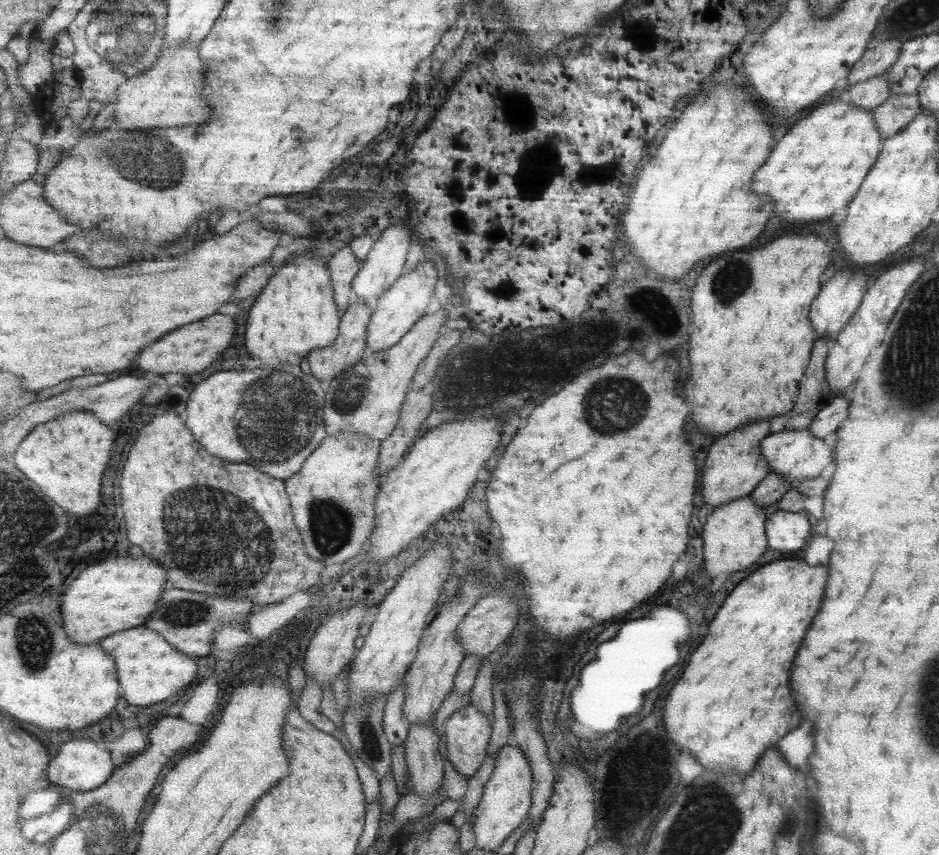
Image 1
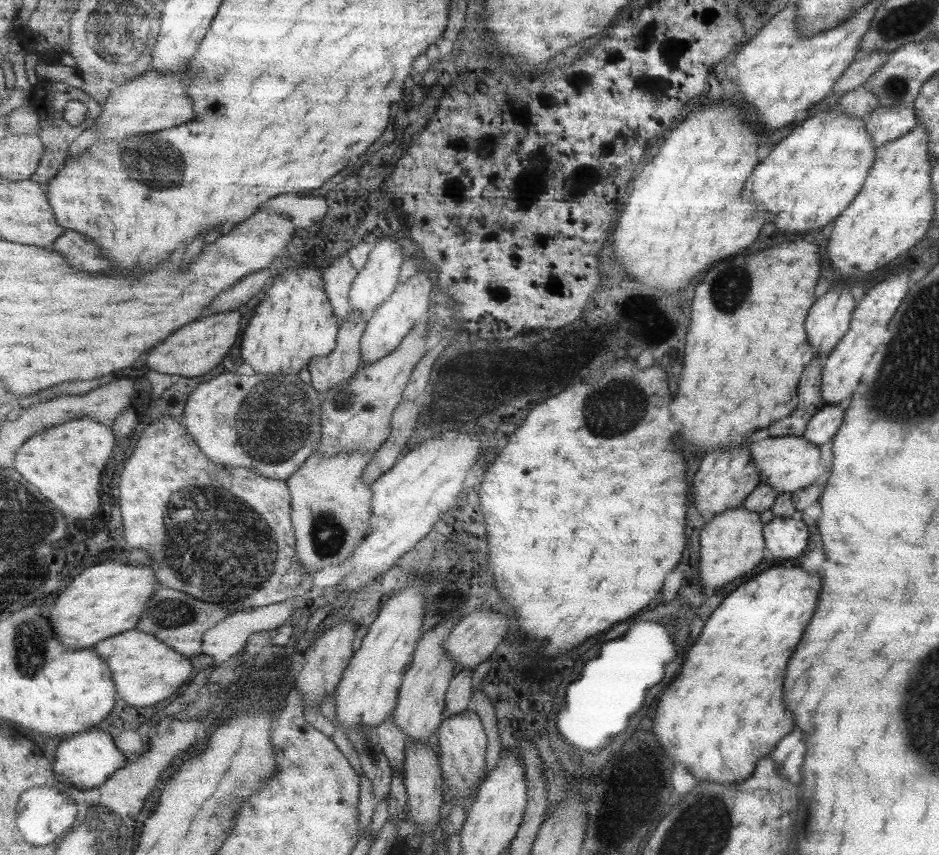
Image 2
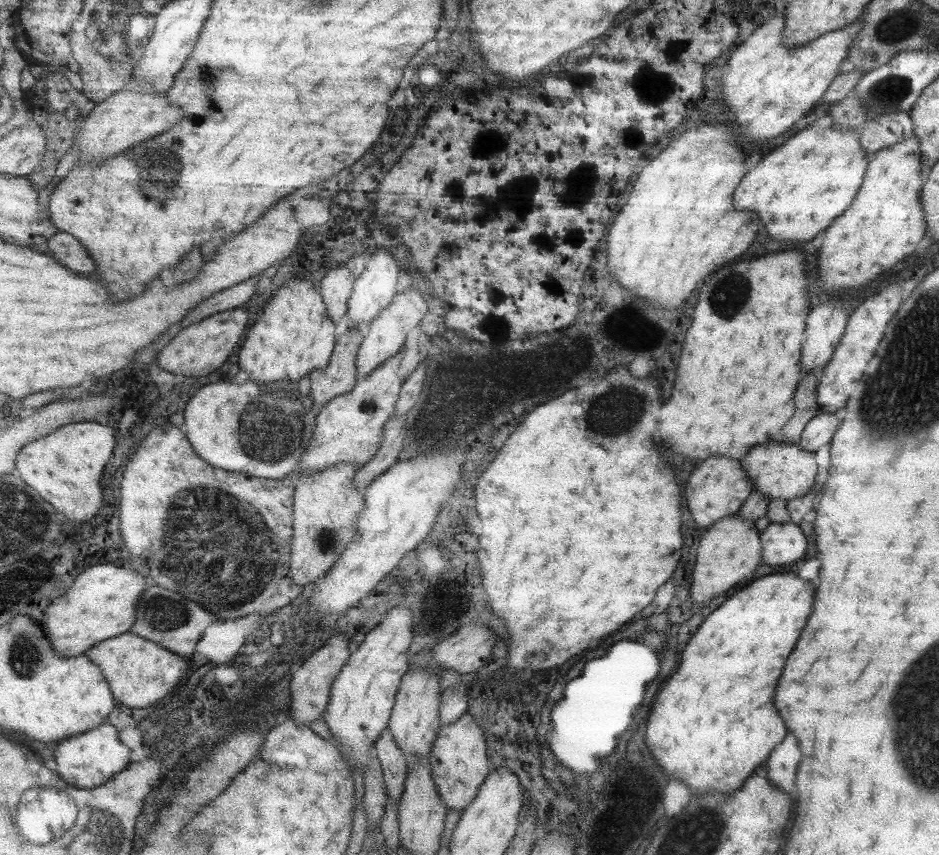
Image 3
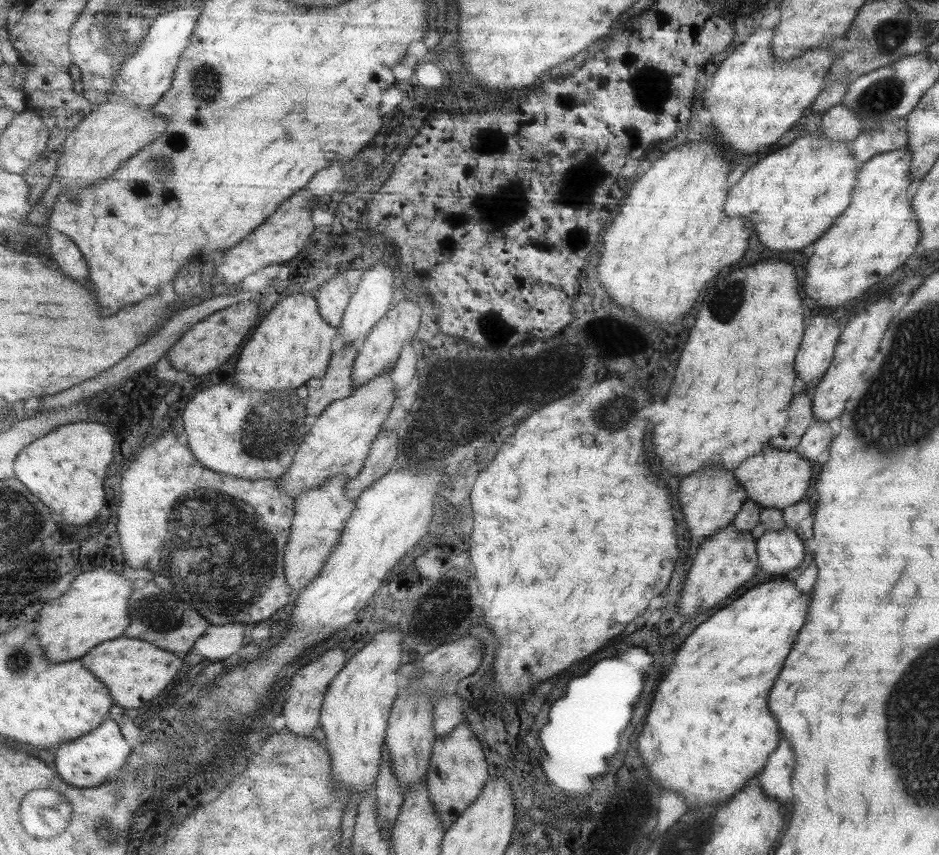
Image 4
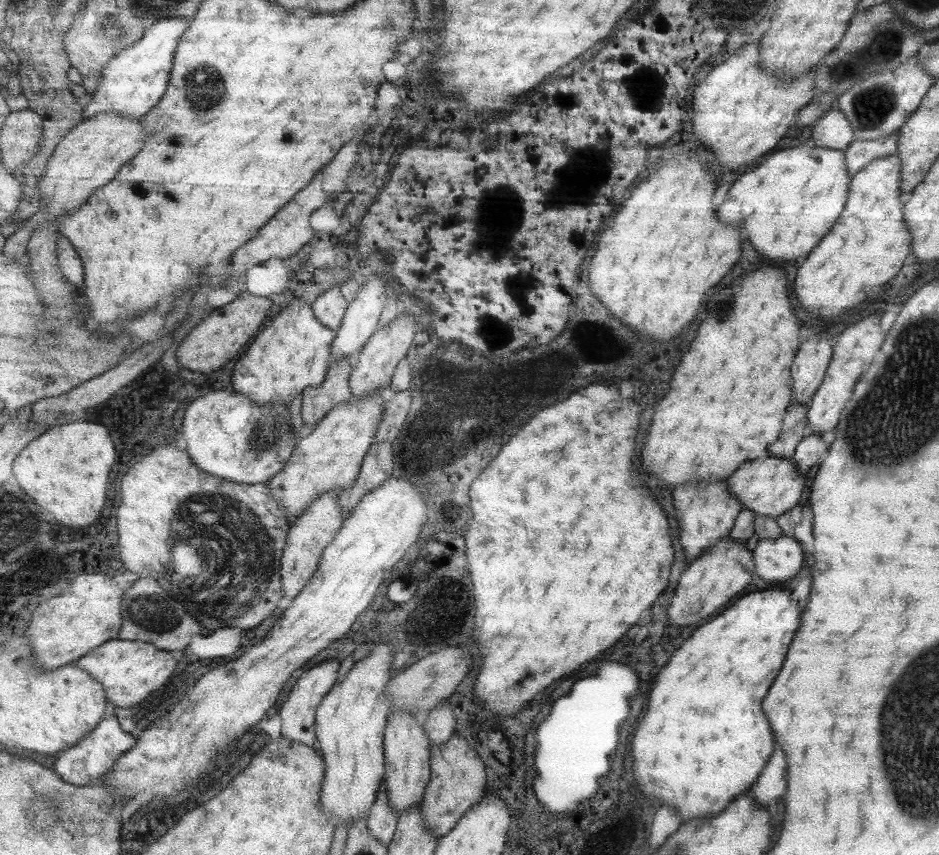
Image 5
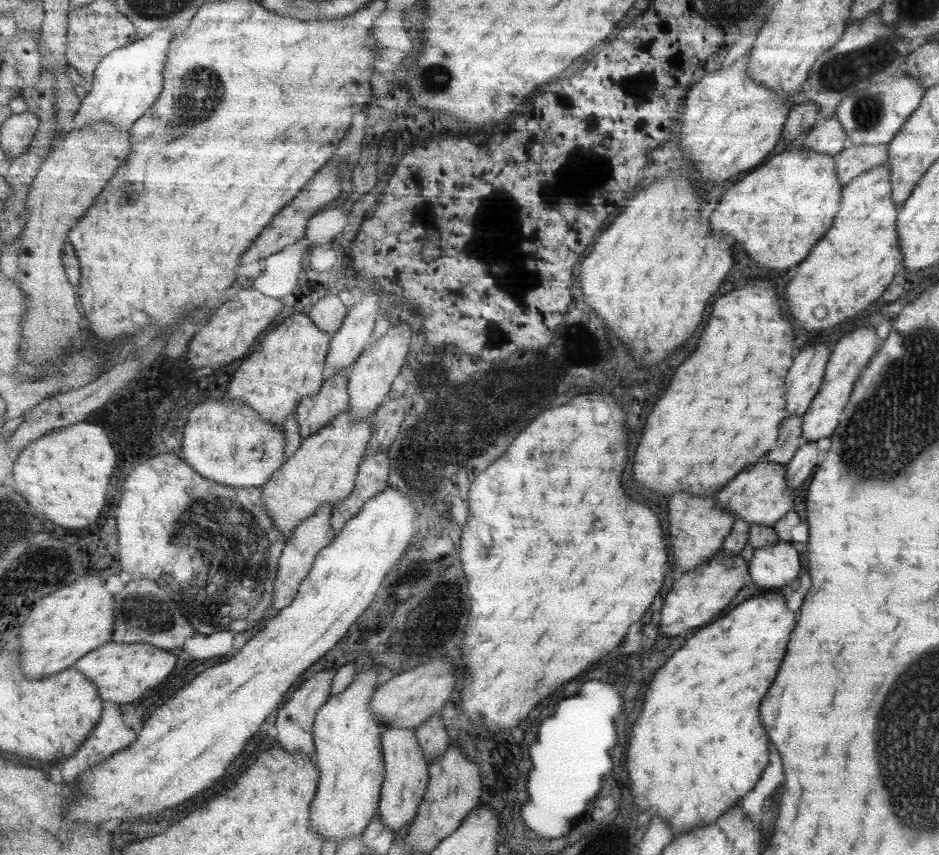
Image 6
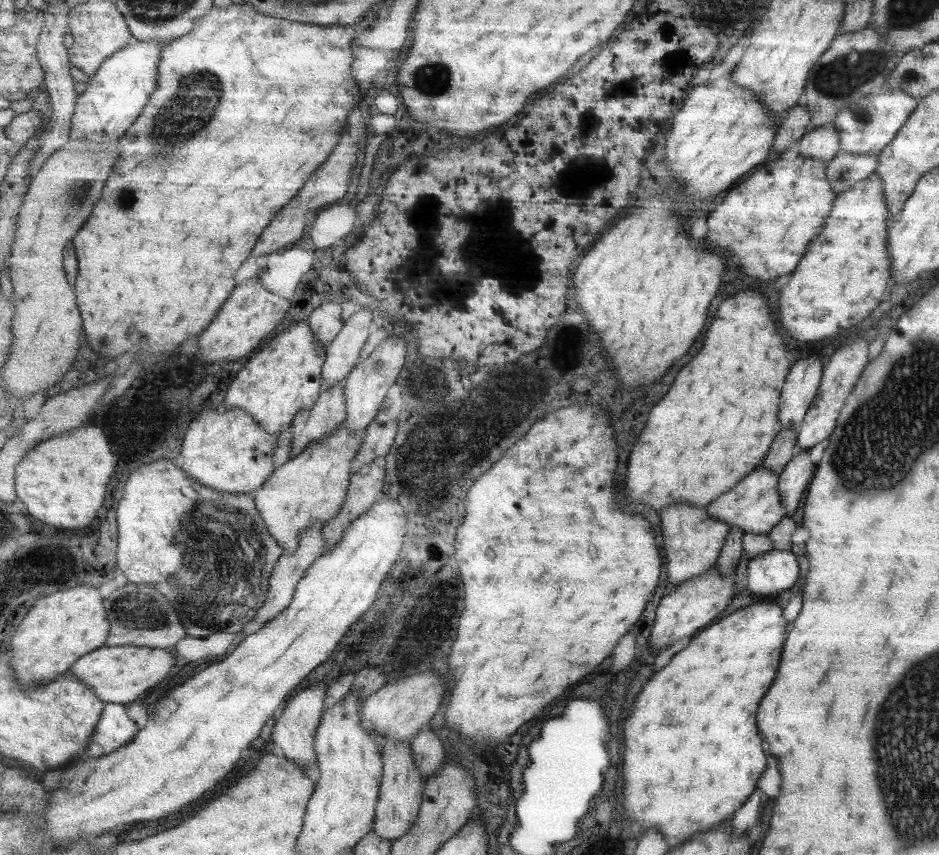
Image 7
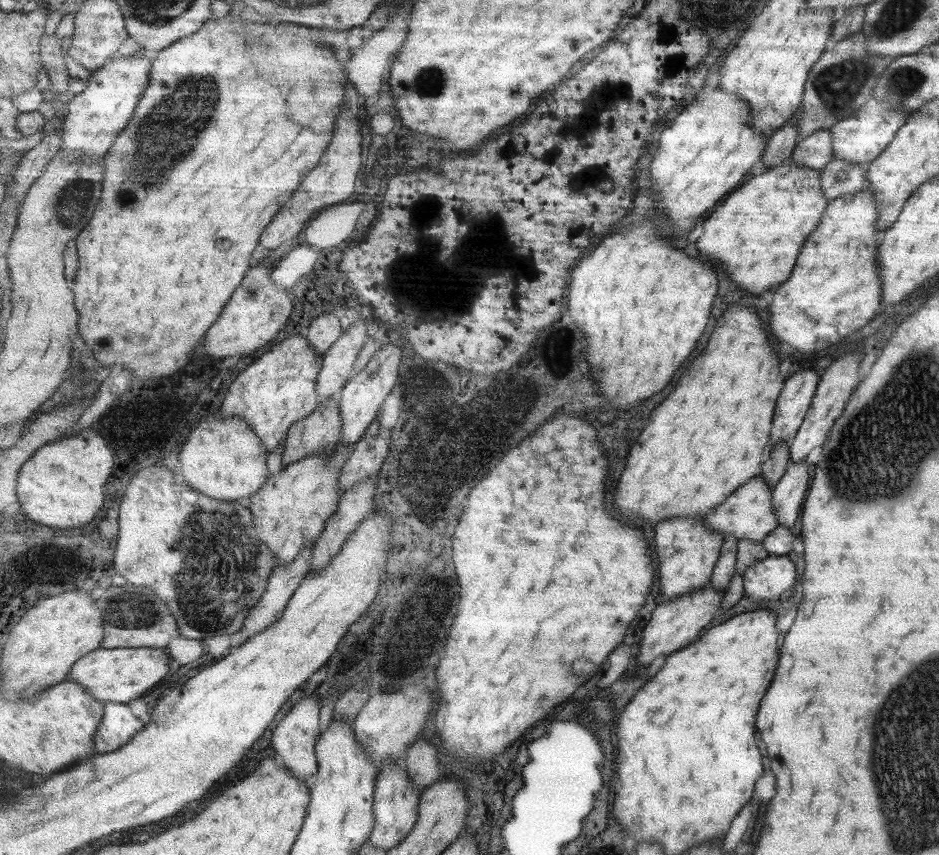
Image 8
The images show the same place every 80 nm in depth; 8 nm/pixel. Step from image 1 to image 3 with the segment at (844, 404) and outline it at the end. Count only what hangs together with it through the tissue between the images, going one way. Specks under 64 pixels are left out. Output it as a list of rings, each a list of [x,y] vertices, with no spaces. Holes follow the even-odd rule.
[[[821,413],[810,418],[803,428],[798,445],[801,450],[815,453],[817,448],[830,444],[831,437],[838,428],[835,413]]]

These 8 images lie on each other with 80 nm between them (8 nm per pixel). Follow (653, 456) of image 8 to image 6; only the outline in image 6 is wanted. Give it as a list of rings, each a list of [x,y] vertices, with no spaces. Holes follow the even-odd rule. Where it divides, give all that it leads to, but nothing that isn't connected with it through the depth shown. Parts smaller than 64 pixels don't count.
[[[765,278],[751,280],[743,288],[713,300],[697,348],[677,368],[675,378],[654,405],[655,410],[653,406],[651,416],[646,417],[632,465],[639,484],[655,490],[663,498],[669,498],[679,490],[713,496],[747,465],[766,461],[765,454],[776,446],[779,422],[785,418],[783,378],[793,360],[793,326],[777,304],[775,286]]]

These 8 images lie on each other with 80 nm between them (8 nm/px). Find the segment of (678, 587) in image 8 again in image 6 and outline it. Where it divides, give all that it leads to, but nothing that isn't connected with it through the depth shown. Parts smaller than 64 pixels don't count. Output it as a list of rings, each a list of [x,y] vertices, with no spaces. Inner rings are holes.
[[[677,492],[675,496],[671,496],[671,506],[669,506],[671,514],[671,544],[673,544],[673,554],[677,564],[677,571],[681,574],[693,570],[693,567],[700,565],[708,560],[717,551],[721,550],[724,544],[724,538],[732,530],[735,518],[731,511],[724,509],[711,498],[699,498],[699,496],[691,496],[685,492]]]

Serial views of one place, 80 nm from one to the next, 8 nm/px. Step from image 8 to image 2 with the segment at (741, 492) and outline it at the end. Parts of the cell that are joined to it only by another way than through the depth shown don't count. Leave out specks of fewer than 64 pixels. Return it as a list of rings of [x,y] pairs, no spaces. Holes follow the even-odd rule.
[[[775,436],[775,438],[763,438],[756,442],[749,443],[749,458],[754,460],[760,472],[760,482],[775,489],[778,495],[793,494],[797,489],[813,484],[821,474],[823,474],[823,464],[821,464],[821,454],[815,443],[805,440],[802,436]]]

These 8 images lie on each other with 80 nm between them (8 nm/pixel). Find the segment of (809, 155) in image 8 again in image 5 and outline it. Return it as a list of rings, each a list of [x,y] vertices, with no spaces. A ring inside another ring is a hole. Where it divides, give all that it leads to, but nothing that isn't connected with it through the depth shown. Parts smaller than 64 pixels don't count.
[[[835,109],[823,113],[812,125],[808,141],[815,146],[844,151],[854,140],[853,129],[845,115]]]

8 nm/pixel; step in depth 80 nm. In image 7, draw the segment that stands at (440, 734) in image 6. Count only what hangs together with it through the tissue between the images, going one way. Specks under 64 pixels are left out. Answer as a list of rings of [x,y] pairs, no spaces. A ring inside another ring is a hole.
[[[427,727],[411,741],[417,766],[427,780],[446,762],[447,752],[445,752],[443,740],[435,735],[435,730],[429,730]]]

